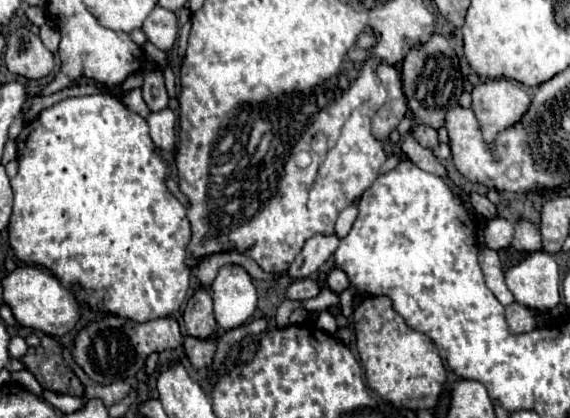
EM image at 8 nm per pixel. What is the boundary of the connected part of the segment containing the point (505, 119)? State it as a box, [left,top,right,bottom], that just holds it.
[471,79,529,143]

